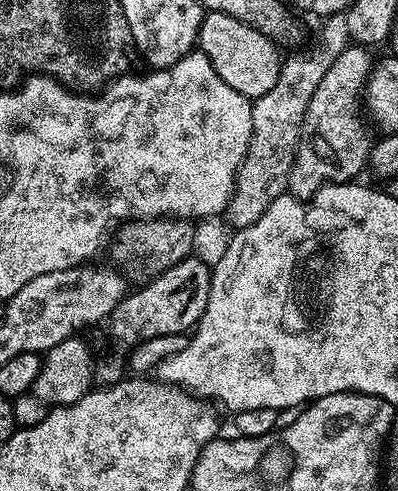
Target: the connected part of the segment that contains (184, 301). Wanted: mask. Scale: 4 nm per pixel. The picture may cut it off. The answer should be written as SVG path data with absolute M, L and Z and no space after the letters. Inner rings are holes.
M198 255L181 259L168 269L156 272L155 278L148 285L143 285L140 289L132 288L120 305L111 312L110 336L124 341L127 347L134 347L157 335L177 335L194 330L201 315L207 310L212 272L212 266L206 265Z

